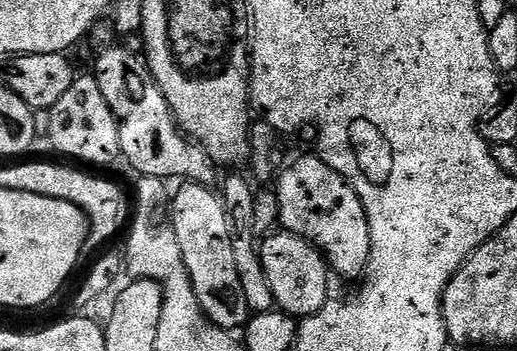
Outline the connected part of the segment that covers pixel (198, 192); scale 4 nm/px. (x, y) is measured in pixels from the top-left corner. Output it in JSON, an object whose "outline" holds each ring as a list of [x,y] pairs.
{"outline":[[[192,181],[182,184],[171,195],[171,222],[175,229],[175,241],[179,241],[179,249],[183,252],[183,265],[187,265],[193,292],[195,297],[199,297],[201,312],[206,319],[225,331],[236,332],[249,322],[251,312],[247,305],[247,293],[243,293],[243,281],[239,281],[239,269],[235,269],[235,235],[229,232],[229,215],[212,186]]]}

